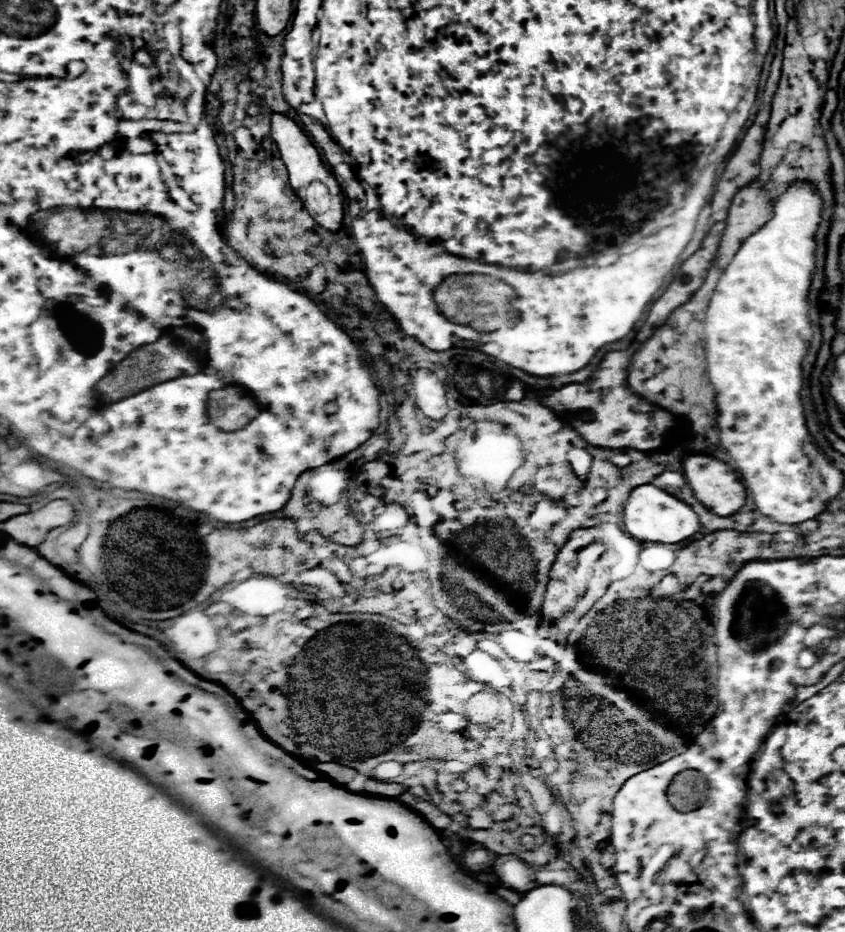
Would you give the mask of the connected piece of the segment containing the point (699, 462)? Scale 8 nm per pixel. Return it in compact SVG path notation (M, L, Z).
M690 454L684 456L682 474L697 500L718 516L729 516L739 511L745 504L746 493L740 476L722 460L710 454Z

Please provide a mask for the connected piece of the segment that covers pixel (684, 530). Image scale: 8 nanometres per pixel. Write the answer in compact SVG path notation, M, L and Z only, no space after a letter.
M654 484L636 486L624 504L624 530L638 542L682 542L700 530L696 512L684 500Z

